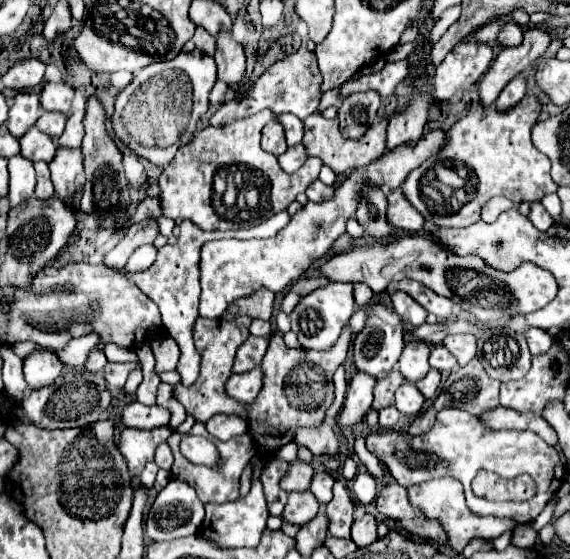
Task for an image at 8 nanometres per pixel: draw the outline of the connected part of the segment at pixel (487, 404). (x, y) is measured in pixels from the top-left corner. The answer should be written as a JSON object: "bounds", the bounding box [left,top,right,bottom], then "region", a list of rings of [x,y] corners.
{"bounds":[409,358,499,436],"region":[[[473,358],[465,368],[459,368],[457,372],[453,370],[449,376],[443,378],[441,382],[441,390],[439,390],[439,396],[435,400],[435,406],[431,404],[431,408],[423,414],[419,414],[415,418],[415,422],[409,426],[409,434],[411,436],[419,436],[419,434],[425,434],[427,430],[431,430],[433,426],[433,414],[437,414],[441,408],[445,406],[455,406],[455,408],[465,408],[467,412],[471,412],[473,416],[481,416],[485,410],[493,410],[499,406],[499,384],[497,380],[489,380],[489,376],[485,376],[485,370],[481,366],[481,362],[477,358]]]}

